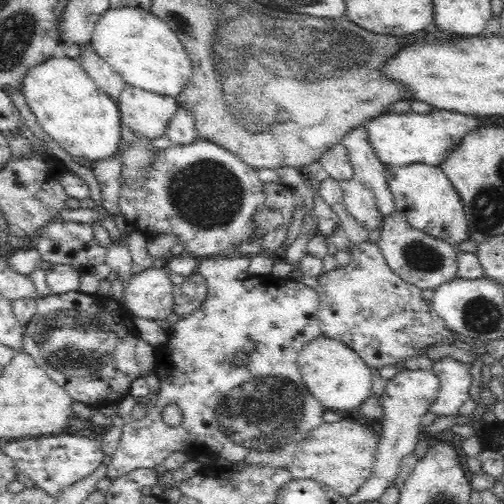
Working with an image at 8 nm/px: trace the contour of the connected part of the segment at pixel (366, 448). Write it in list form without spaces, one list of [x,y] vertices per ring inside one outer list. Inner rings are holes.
[[[346,417],[333,423],[322,421],[299,445],[294,461],[287,467],[292,479],[309,479],[333,488],[344,499],[356,495],[372,475],[378,439],[368,428]]]

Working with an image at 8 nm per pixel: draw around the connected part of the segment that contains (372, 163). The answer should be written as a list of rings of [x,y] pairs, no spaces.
[[[366,124],[351,130],[341,143],[346,147],[354,178],[372,191],[380,219],[391,217],[397,212],[395,198],[386,180],[385,166],[368,143]]]

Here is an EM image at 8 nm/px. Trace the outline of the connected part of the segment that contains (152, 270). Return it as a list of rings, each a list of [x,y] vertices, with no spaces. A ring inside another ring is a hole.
[[[155,265],[130,277],[125,284],[118,302],[136,318],[164,320],[172,314],[174,299],[173,284],[168,279],[168,271]]]

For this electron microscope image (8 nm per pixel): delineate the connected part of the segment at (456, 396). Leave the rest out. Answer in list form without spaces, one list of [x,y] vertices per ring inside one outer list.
[[[446,356],[434,360],[430,370],[438,377],[440,386],[436,400],[428,406],[428,412],[438,418],[458,415],[458,409],[469,398],[468,390],[472,384],[471,365]]]

